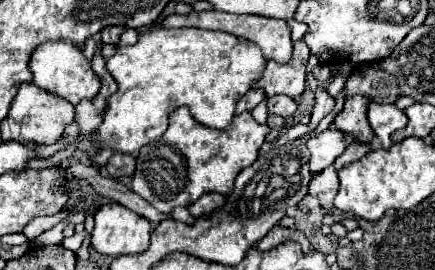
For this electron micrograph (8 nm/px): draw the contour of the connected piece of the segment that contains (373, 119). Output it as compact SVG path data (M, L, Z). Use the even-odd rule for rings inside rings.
M369 104L369 124L375 132L375 136L381 140L383 148L389 148L391 134L395 130L401 130L407 126L407 116L403 110L399 110L395 104Z

